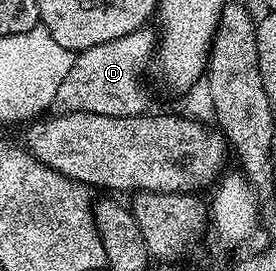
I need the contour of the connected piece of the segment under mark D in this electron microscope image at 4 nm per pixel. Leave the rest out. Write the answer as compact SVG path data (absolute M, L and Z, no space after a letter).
M151 28L135 29L130 35L98 43L76 53L70 75L58 87L55 108L69 113L93 113L115 117L143 117L149 112L148 89L144 86L144 68L149 68L158 48L158 37Z

